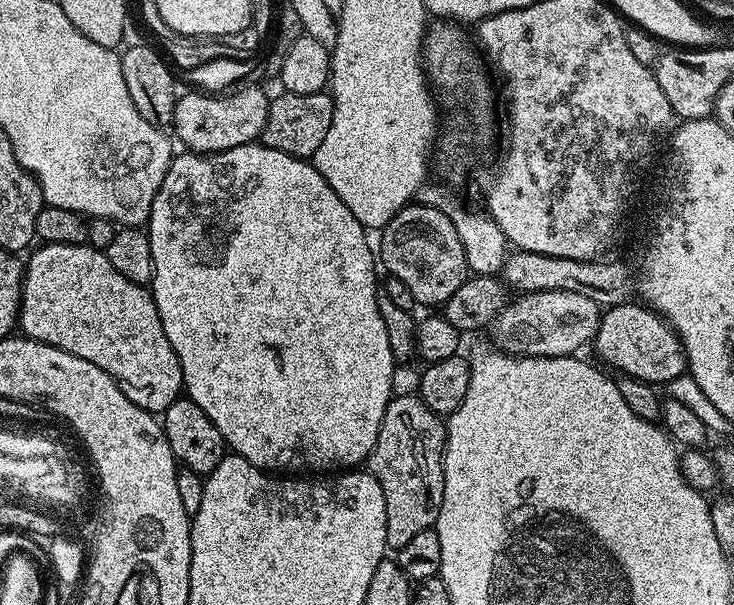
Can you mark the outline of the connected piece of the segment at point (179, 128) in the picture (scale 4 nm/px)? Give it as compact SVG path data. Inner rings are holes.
M237 87L227 94L209 94L203 90L188 90L176 102L171 127L176 128L175 139L184 143L190 152L207 154L230 150L234 146L253 143L263 133L268 117L269 93L260 88Z

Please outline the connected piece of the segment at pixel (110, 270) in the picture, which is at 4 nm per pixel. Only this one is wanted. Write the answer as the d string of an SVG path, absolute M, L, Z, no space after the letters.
M41 243L39 247L40 249L24 264L24 282L20 286L19 331L29 340L58 346L78 358L86 358L90 362L94 362L94 366L106 370L117 382L123 385L126 398L130 398L130 402L134 402L142 410L153 414L163 414L175 400L181 399L184 386L182 366L178 362L178 354L174 354L174 350L170 346L170 338L166 338L166 330L162 330L162 318L158 318L158 306L154 302L151 291L145 285L130 282L130 278L122 278L122 274L118 274L118 270L114 270L114 266L110 266L107 251L93 248L91 243L75 244L74 246Z

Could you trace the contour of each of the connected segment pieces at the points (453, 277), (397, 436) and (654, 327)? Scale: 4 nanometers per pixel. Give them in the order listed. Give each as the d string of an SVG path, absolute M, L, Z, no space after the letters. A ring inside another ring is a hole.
M411 203L379 233L378 260L388 276L398 278L410 290L415 303L443 306L470 276L466 254L454 223L440 209Z
M419 395L395 397L386 406L386 414L382 418L382 426L378 430L378 438L374 442L372 452L366 461L372 477L382 486L382 494L386 502L386 538L389 549L395 550L406 546L414 534L422 534L422 530L433 527L440 513L440 507L432 502L428 480L426 480L426 464L424 464L424 446L422 438L412 428L410 420L414 420L414 412L435 418Z
M640 302L632 303L613 304L603 309L594 341L594 349L600 355L599 363L609 364L604 366L617 368L617 373L633 376L643 384L667 386L672 379L686 372L684 347L680 345L676 331L659 312Z

